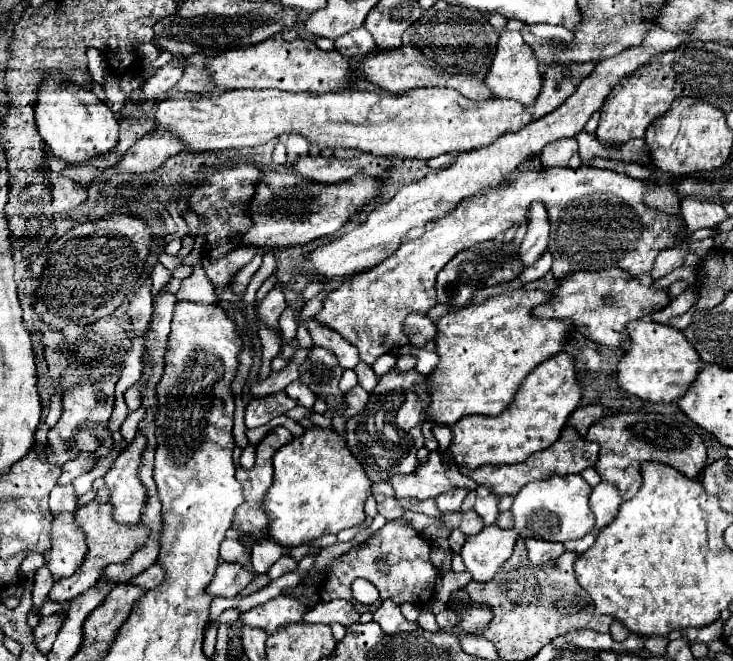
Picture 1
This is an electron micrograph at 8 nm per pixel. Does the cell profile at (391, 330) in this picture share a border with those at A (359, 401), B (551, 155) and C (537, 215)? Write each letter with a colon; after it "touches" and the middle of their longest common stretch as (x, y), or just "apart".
A: apart
B: touches (562, 166)
C: touches (547, 214)

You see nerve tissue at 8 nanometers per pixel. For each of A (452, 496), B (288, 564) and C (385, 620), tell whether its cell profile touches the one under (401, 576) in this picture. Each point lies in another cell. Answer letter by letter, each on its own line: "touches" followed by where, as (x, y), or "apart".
A: apart
B: apart
C: touches (384, 600)

